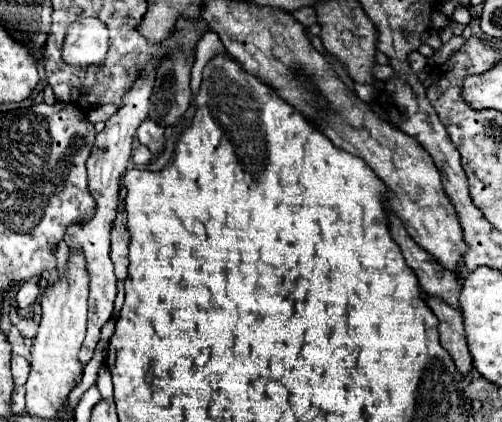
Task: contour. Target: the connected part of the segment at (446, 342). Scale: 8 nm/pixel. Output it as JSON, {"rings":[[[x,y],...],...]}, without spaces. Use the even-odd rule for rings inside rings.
{"rings":[[[430,296],[426,304],[432,308],[432,312],[440,320],[440,344],[448,354],[452,356],[456,368],[468,376],[472,372],[472,358],[468,356],[468,346],[466,346],[466,336],[464,336],[464,326],[462,326],[462,316],[458,310],[454,310],[450,304],[446,304],[442,298]]]}

